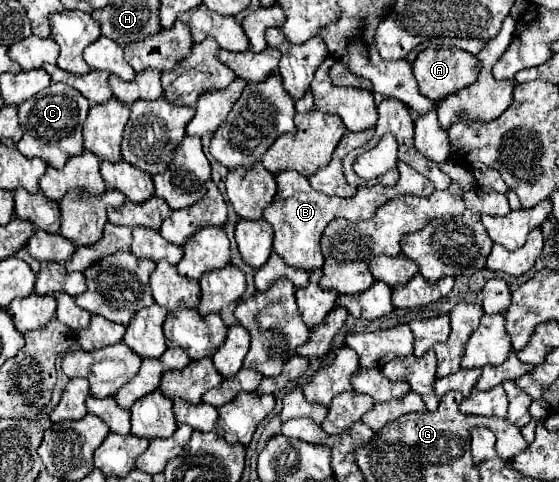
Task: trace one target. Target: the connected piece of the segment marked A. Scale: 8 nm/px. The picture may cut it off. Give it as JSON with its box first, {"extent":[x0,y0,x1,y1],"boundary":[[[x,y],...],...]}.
{"extent":[413,49,479,101],"boundary":[[[425,49],[413,63],[413,75],[419,91],[433,99],[443,101],[451,91],[467,87],[479,73],[475,55],[463,49]]]}

